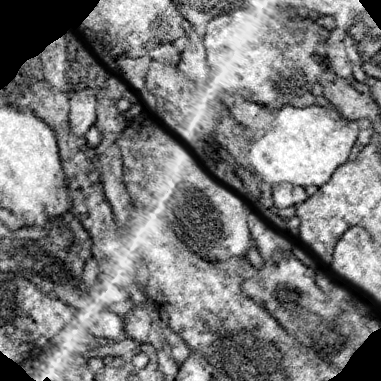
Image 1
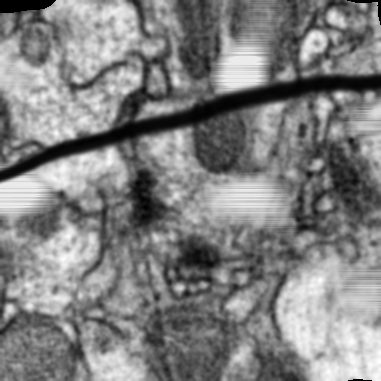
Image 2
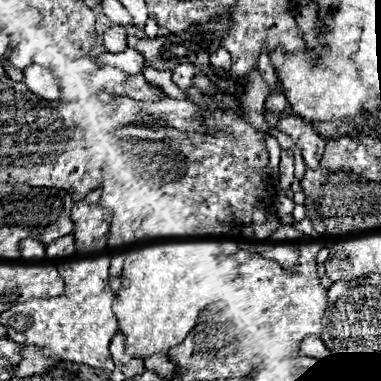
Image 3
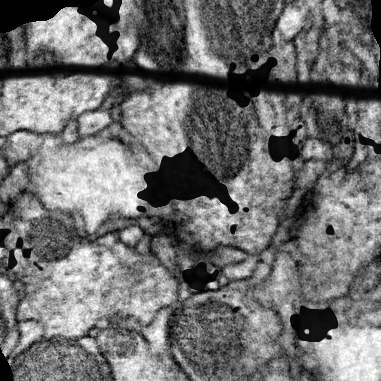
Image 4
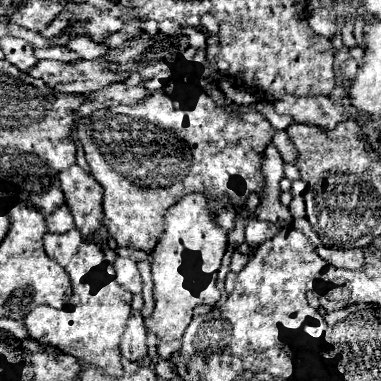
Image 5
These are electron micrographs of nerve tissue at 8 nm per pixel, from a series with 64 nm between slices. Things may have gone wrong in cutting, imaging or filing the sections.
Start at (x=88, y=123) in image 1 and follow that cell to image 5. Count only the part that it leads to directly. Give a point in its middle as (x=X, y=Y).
(x=317, y=110)

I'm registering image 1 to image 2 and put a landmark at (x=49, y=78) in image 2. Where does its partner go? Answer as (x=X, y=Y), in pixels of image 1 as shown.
(x=374, y=219)

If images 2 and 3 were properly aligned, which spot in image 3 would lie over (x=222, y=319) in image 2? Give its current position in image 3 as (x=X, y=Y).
(x=324, y=172)

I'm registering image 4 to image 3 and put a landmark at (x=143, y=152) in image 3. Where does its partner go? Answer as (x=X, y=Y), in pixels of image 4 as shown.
(x=232, y=135)

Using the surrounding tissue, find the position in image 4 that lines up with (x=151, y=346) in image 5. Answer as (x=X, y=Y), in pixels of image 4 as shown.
(x=28, y=164)

